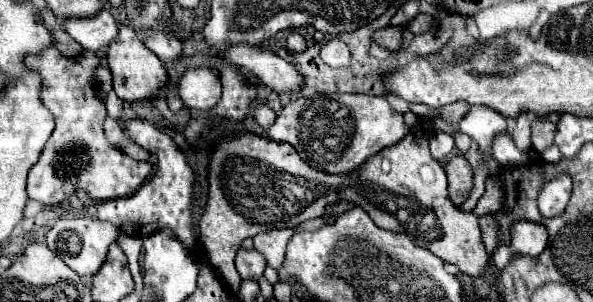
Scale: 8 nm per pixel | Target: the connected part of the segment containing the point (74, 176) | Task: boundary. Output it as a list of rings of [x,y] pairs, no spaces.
[[[47,48],[41,54],[27,54],[25,64],[37,70],[41,78],[41,102],[51,110],[57,122],[55,132],[47,140],[39,162],[29,172],[29,198],[45,206],[55,206],[67,200],[79,188],[95,200],[125,198],[135,194],[153,168],[149,162],[133,160],[125,152],[113,150],[107,144],[103,132],[103,120],[107,116],[105,104],[95,96],[93,90],[93,70],[101,66],[101,60],[93,52],[83,52],[77,58],[65,58],[59,54],[59,50]]]

